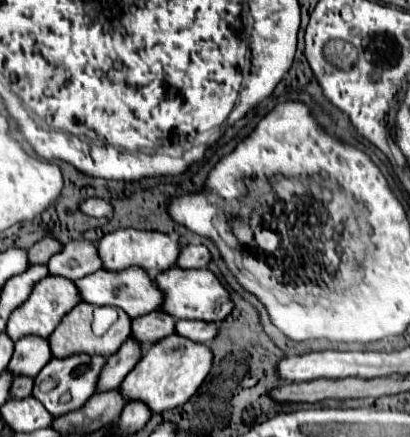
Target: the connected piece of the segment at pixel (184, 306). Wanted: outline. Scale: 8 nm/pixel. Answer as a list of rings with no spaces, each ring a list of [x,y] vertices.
[[[167,268],[159,272],[153,282],[161,288],[163,302],[161,312],[173,316],[175,320],[203,320],[203,322],[221,322],[233,308],[231,296],[225,286],[209,272],[209,270],[181,270],[181,268]]]

